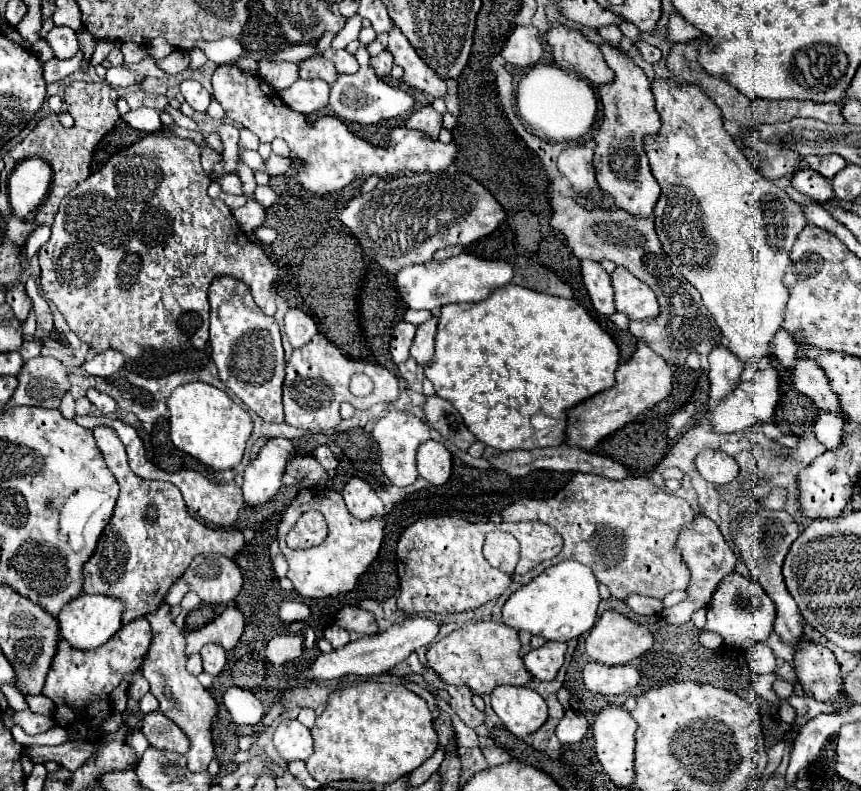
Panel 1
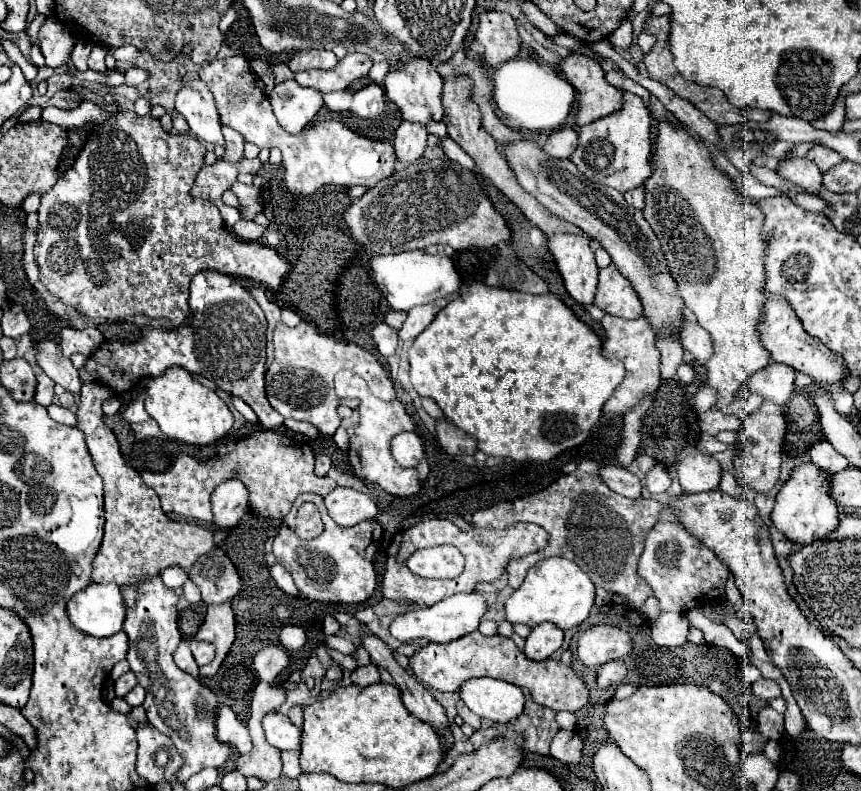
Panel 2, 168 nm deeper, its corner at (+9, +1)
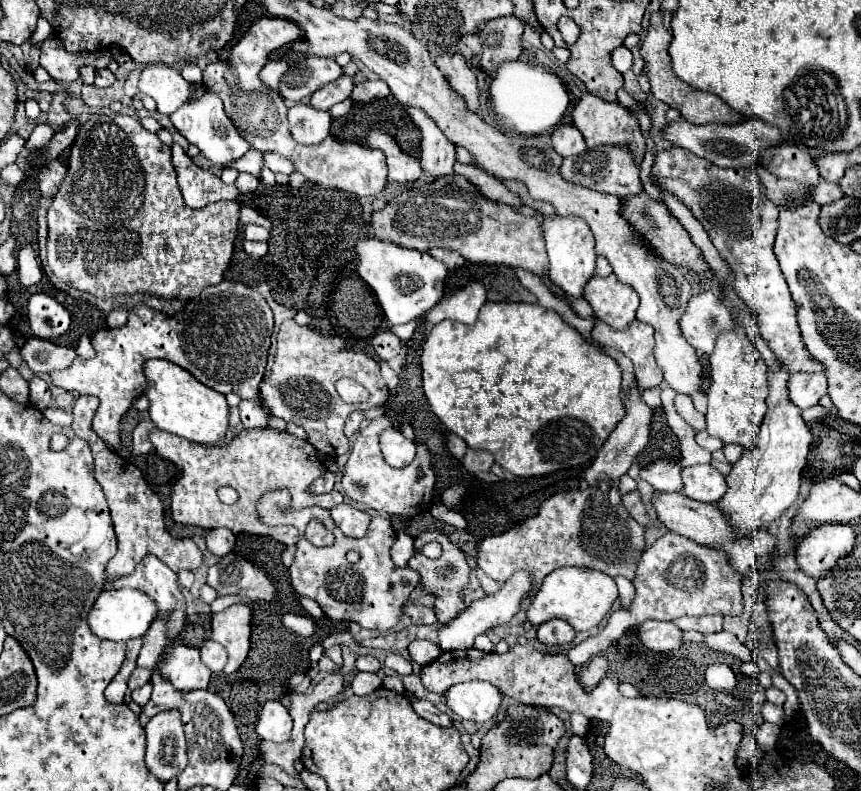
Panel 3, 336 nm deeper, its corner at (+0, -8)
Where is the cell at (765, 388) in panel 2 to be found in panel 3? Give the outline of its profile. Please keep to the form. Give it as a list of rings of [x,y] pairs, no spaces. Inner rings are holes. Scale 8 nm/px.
[[[796,372],[790,376],[790,382],[788,382],[790,400],[802,410],[816,406],[818,400],[826,394],[826,388],[828,388],[828,380],[824,374]]]

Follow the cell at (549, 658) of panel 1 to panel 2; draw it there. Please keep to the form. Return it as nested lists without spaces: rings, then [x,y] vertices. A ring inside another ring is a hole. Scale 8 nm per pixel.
[[[539,625],[537,629],[531,629],[531,635],[525,639],[525,657],[531,661],[545,661],[549,659],[559,647],[563,645],[563,631],[555,625]]]

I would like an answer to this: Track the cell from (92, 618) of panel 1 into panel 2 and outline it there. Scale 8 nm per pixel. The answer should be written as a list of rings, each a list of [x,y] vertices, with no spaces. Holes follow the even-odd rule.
[[[113,583],[87,585],[69,599],[67,617],[75,629],[91,637],[115,635],[125,619],[121,589]]]

